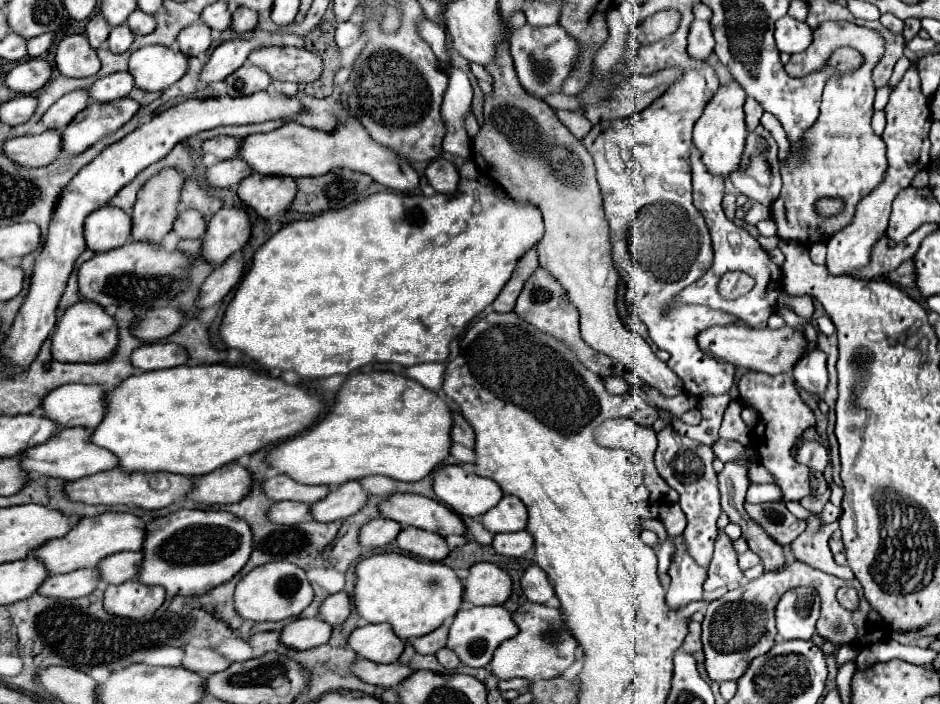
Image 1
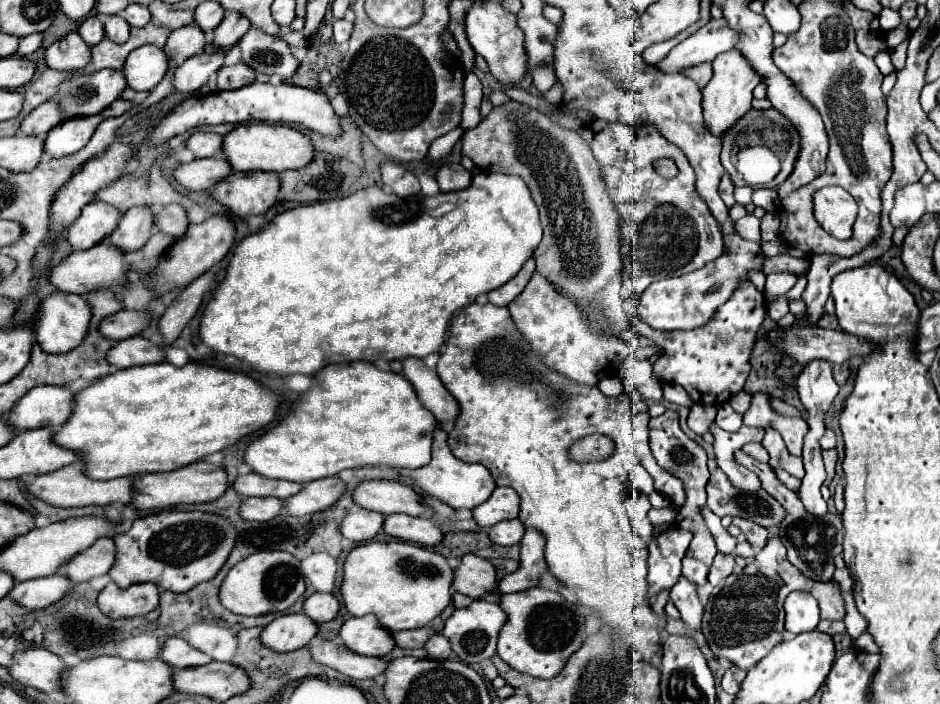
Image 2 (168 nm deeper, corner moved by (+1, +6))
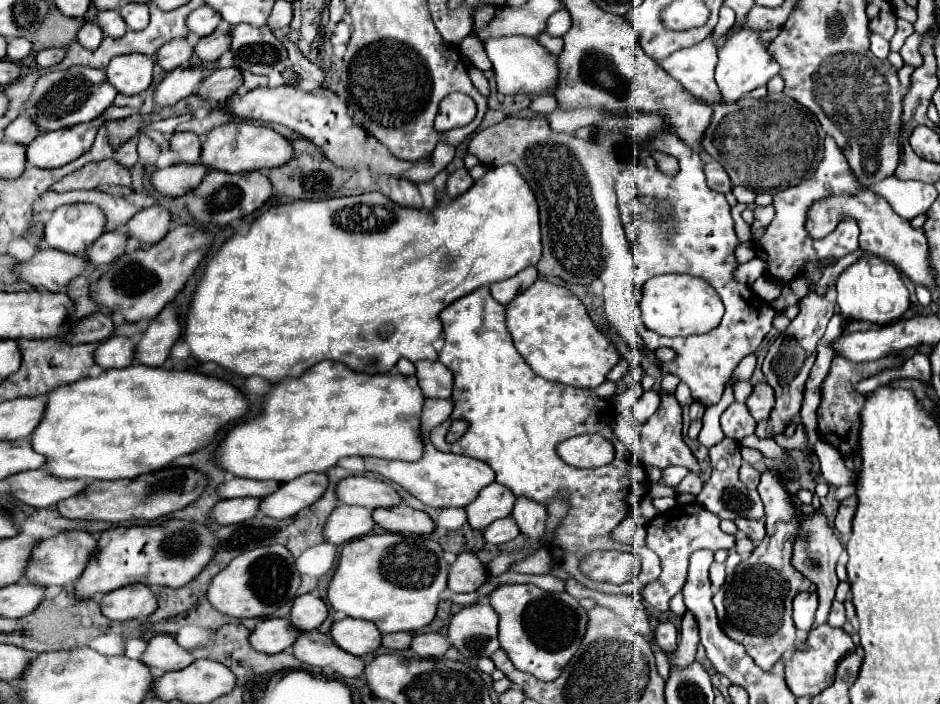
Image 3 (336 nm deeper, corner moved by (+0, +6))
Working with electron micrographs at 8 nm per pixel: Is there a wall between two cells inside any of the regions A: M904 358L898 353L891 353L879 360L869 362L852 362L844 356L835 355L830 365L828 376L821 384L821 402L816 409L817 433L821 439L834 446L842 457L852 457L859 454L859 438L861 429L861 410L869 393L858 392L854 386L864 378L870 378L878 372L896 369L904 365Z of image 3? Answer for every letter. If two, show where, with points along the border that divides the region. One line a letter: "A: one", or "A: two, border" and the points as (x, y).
A: one

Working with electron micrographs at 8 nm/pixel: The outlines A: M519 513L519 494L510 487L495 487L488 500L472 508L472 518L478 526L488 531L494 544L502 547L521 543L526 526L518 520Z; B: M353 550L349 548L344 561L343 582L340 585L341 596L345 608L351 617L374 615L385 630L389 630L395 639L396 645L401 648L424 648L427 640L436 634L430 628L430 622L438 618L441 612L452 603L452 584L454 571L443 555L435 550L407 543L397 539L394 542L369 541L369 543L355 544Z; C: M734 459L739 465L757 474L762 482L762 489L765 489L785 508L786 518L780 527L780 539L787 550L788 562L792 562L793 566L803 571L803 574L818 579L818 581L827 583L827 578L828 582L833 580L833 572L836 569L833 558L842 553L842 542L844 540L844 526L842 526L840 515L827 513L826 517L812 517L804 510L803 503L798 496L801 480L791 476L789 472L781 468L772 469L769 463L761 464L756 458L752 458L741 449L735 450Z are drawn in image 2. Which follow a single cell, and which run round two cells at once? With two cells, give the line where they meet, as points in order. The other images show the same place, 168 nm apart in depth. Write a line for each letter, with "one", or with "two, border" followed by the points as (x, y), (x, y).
A: two, border (517, 519), (499, 521), (487, 530)
B: two, border (429, 625), (415, 629), (403, 629), (392, 633)
C: two, border (773, 469), (774, 475), (785, 486), (797, 492)

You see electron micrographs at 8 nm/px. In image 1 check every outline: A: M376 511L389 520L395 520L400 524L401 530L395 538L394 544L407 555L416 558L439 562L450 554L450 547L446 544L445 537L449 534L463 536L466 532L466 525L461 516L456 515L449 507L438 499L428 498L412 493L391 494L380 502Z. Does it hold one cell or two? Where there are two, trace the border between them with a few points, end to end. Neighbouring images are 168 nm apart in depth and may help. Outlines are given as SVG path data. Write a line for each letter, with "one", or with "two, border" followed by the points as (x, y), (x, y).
A: two, border (401, 527), (409, 524), (439, 533), (444, 537)

